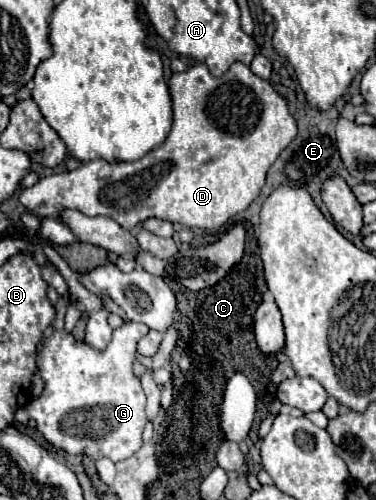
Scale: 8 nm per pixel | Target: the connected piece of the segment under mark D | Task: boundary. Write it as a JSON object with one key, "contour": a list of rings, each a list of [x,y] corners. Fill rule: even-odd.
{"contour":[[[197,63],[183,73],[173,73],[169,79],[169,93],[173,99],[173,127],[157,149],[151,149],[145,157],[131,163],[107,163],[95,159],[83,163],[75,171],[43,177],[33,187],[19,193],[21,205],[37,217],[53,219],[61,219],[67,209],[81,211],[89,217],[103,215],[115,219],[129,231],[149,217],[179,223],[183,227],[219,229],[229,217],[245,211],[259,195],[267,169],[297,135],[297,119],[289,113],[287,101],[269,81],[259,79],[243,63],[233,63],[221,77],[213,77],[205,63]]]}

